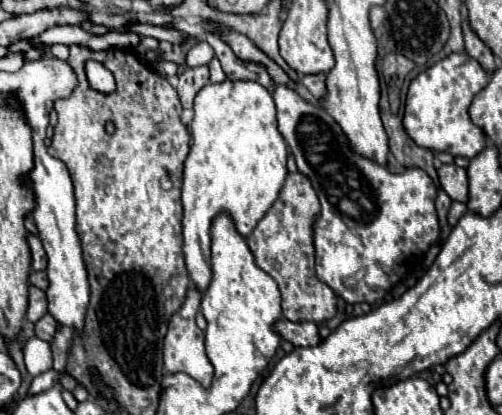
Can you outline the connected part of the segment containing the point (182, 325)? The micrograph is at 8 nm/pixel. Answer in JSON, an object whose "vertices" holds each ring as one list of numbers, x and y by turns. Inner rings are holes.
{"vertices":[[191,286,187,290,183,306,169,320,167,336,165,336,165,342,163,342,163,362,165,362,165,370,169,374,185,372,191,378,195,378,197,382,201,382,201,386,209,386,209,382,211,382,211,362,209,362,209,358,205,354,205,346,203,346,205,344,205,334,195,324,195,314,199,310,199,304,201,304,201,292,195,286]]}

